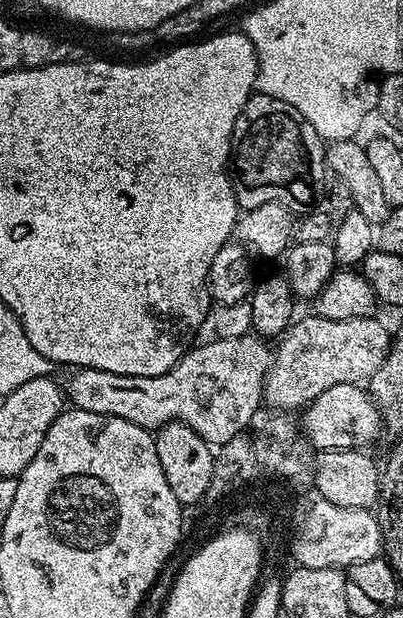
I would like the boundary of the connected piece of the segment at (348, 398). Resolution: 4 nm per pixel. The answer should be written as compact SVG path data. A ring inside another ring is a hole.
M342 383L340 386L328 387L324 395L316 395L316 399L305 406L302 415L300 429L318 451L366 447L369 441L377 439L378 429L380 433L383 428L378 409L374 406L369 392L361 384Z

